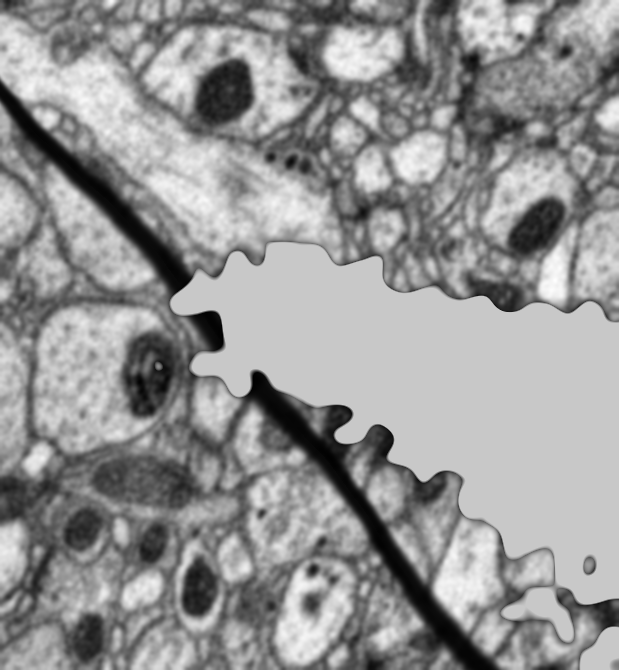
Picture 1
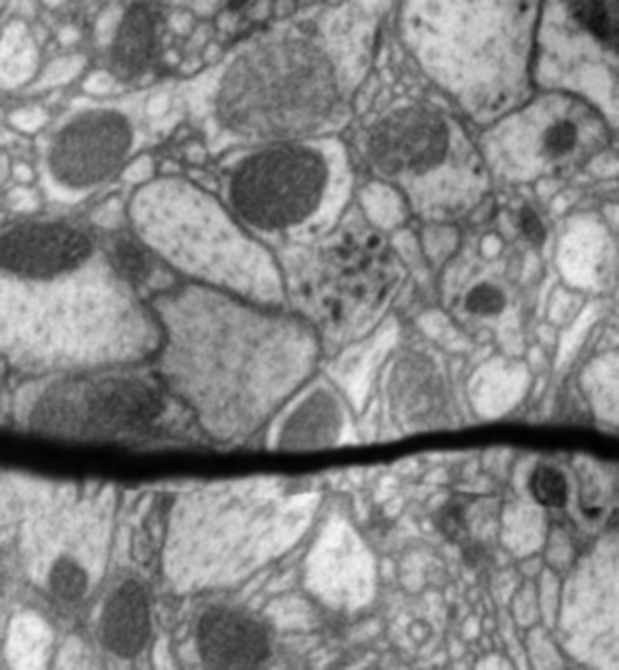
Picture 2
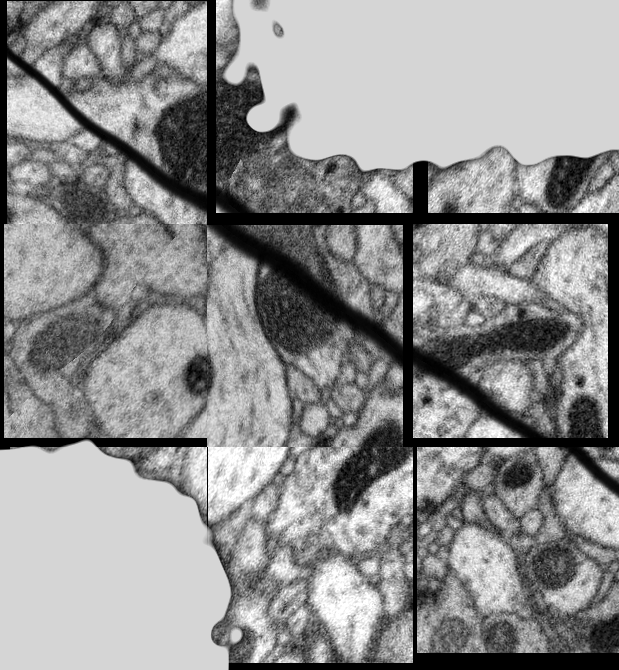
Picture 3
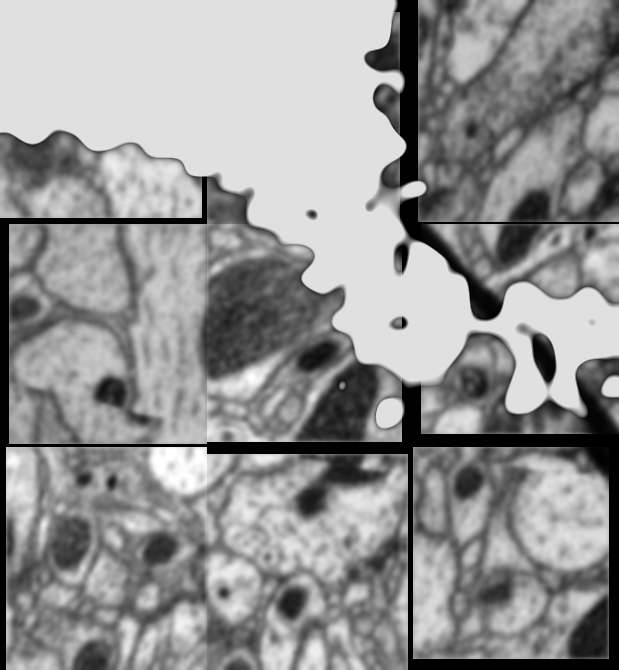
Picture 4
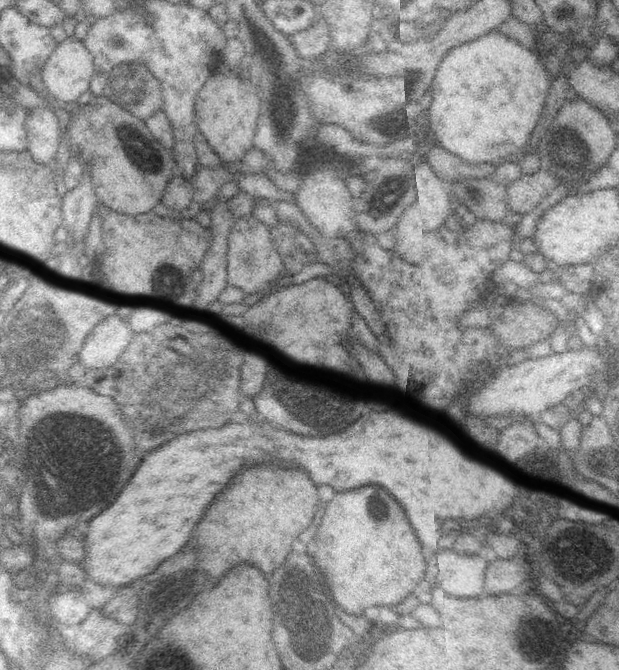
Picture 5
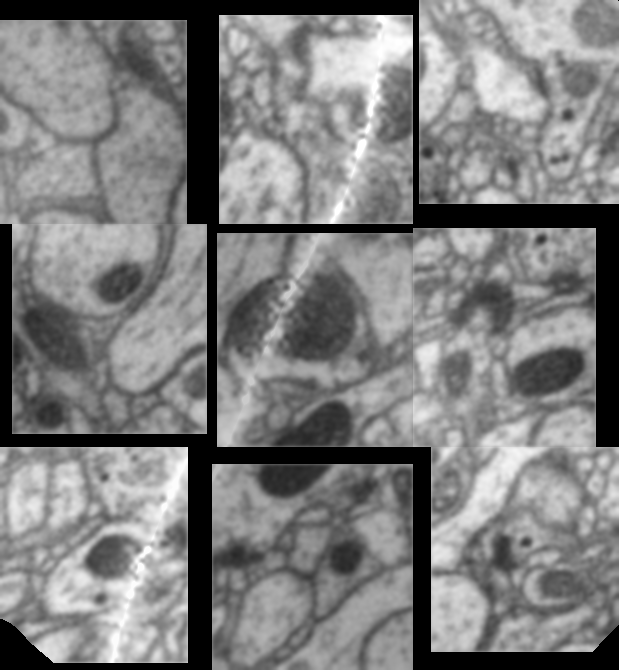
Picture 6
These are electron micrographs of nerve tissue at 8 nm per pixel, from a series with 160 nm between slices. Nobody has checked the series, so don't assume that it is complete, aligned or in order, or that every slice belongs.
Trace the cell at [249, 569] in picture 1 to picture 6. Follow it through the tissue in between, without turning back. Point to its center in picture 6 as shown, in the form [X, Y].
[69, 494]

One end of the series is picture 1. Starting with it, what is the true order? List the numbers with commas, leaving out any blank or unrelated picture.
1, 6, 4, 3, 5, 2

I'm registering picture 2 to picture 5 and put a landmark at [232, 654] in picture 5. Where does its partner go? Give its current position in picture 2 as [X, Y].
[47, 301]

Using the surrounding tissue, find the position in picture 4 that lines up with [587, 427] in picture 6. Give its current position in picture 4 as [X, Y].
[577, 251]

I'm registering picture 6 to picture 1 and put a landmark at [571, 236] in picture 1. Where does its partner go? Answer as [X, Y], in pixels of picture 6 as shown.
[569, 400]

